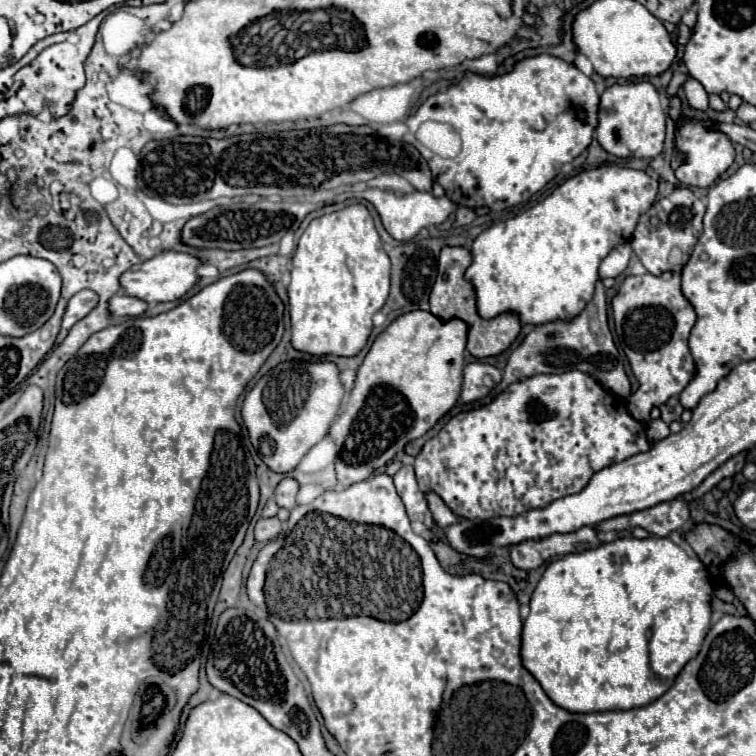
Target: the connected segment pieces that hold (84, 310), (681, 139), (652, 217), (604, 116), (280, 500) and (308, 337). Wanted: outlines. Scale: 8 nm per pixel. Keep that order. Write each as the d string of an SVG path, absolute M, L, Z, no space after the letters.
M91 290L77 292L77 294L69 300L67 312L65 312L65 316L63 316L63 324L61 324L61 332L59 332L57 344L59 344L59 340L61 340L61 342L65 340L65 336L67 336L69 330L73 328L73 324L79 322L81 318L85 318L85 316L97 306L97 302L99 302L99 296L97 296L95 292L91 292Z
M675 96L668 104L668 116L673 120L678 127L675 129L675 142L679 152L683 152L685 156L685 164L675 172L677 180L683 186L699 186L699 188L707 188L711 186L731 164L735 158L735 150L733 144L727 136L723 136L721 132L709 132L708 127L712 124L710 119L700 120L691 119L684 124L681 124L680 99Z
M675 188L669 196L659 198L639 218L639 224L631 238L631 248L641 260L641 264L655 276L675 270L671 266L685 266L693 246L703 234L703 216L705 216L705 204L689 188Z
M615 84L607 88L599 104L597 142L601 148L617 158L655 158L663 150L665 140L665 112L653 84Z
M293 478L281 480L279 486L277 486L277 490L275 490L275 502L277 502L277 506L287 508L287 510L295 508L295 496L297 496L297 492L299 492L297 480L293 480Z
M353 204L333 214L315 218L299 240L293 256L291 284L287 288L293 348L309 356L357 356L373 330L373 314L383 308L389 296L389 274L389 256L385 254L373 218L363 204Z

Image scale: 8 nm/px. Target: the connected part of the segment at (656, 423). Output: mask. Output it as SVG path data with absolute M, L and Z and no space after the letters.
M659 418L659 420L651 420L651 422L647 424L647 438L649 438L651 444L667 438L669 434L671 434L671 432L669 432L669 426L667 426L661 418Z

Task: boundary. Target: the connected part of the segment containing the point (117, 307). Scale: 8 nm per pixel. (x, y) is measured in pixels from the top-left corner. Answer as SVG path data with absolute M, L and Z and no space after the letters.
M119 292L109 300L109 310L115 316L131 316L131 318L135 318L135 316L145 314L147 302L135 298L135 296L127 296L127 294Z

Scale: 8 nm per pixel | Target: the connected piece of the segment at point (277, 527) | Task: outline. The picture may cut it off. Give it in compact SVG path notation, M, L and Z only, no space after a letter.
M261 518L255 526L255 540L257 542L269 542L281 532L281 520L279 518Z

